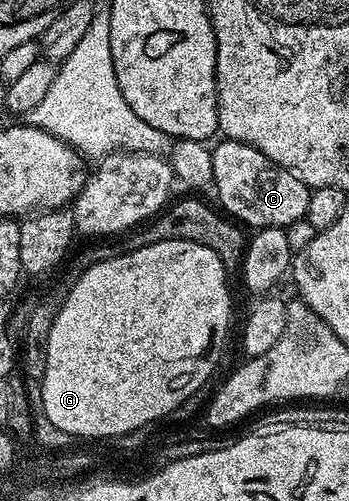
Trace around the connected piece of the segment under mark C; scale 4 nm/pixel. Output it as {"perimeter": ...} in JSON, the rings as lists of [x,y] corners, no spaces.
{"perimeter":[[[222,140],[218,147],[214,146],[211,149],[211,158],[214,177],[212,190],[218,193],[217,205],[231,219],[247,227],[250,225],[250,228],[263,226],[285,228],[288,224],[306,217],[311,187],[296,180],[292,172],[280,168],[272,159],[260,153],[256,147],[243,142]]]}

